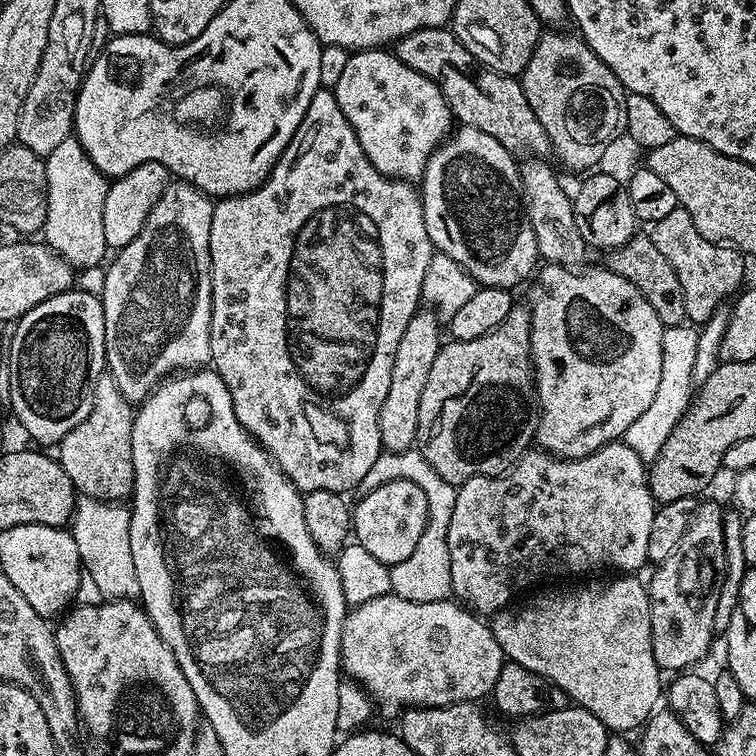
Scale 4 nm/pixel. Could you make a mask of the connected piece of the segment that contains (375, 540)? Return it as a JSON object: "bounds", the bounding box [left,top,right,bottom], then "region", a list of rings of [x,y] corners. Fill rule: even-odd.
{"bounds":[351,480,426,566],"region":[[[386,480],[369,488],[372,489],[351,509],[351,531],[355,543],[389,566],[410,558],[414,546],[418,546],[418,538],[422,538],[422,530],[426,530],[426,494],[422,494],[414,482],[405,480]]]}

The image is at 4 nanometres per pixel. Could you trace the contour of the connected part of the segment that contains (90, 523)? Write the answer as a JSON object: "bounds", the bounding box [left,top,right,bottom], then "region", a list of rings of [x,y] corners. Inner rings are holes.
{"bounds":[70,499,139,600],"region":[[[81,499],[72,513],[70,531],[78,546],[78,554],[83,571],[92,579],[92,584],[101,592],[104,600],[131,600],[139,597],[138,573],[134,570],[134,554],[130,546],[132,518],[129,509],[123,503],[110,500]]]}

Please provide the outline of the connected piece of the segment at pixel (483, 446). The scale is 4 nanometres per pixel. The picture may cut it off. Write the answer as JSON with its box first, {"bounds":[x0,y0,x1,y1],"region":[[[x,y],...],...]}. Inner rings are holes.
{"bounds":[416,303,540,486],"region":[[[513,303],[508,317],[490,334],[469,340],[449,339],[441,343],[438,358],[430,366],[422,402],[418,405],[416,444],[426,462],[457,486],[475,476],[502,476],[525,452],[533,447],[540,421],[540,402],[536,398],[536,382],[530,350],[531,312],[523,303]]]}

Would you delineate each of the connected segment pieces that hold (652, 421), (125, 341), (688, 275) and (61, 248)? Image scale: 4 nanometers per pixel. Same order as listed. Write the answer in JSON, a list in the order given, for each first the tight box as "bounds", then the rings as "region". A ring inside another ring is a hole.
[{"bounds":[623,326,700,462],"region":[[[668,326],[662,334],[662,379],[658,381],[658,391],[650,407],[638,417],[638,422],[633,422],[630,430],[626,430],[623,443],[629,446],[646,462],[654,461],[666,446],[666,438],[678,426],[678,422],[688,407],[692,404],[694,395],[694,353],[698,350],[700,332],[692,326]]]},{"bounds":[104,179,213,406],"region":[[[173,179],[166,186],[162,198],[150,210],[150,218],[146,218],[146,226],[141,232],[136,233],[134,242],[130,242],[125,248],[119,249],[104,276],[104,325],[106,326],[106,342],[104,343],[104,363],[107,375],[118,382],[118,390],[127,398],[133,406],[144,403],[144,399],[156,388],[161,387],[164,381],[181,370],[200,370],[211,361],[210,354],[210,314],[212,313],[212,259],[210,258],[210,218],[212,217],[213,197],[207,196],[202,190],[198,190],[187,180]]]},{"bounds":[650,206,745,326],"region":[[[677,206],[666,214],[666,218],[655,221],[651,225],[650,235],[654,246],[670,266],[674,266],[674,274],[678,274],[678,282],[682,282],[682,298],[686,302],[686,317],[693,325],[702,326],[729,298],[741,291],[744,280],[745,257],[736,248],[728,248],[724,244],[715,244],[702,234],[698,234],[698,226],[694,226],[694,218],[686,209]]]},{"bounds":[42,138,109,269],"region":[[[69,138],[62,142],[44,161],[48,183],[46,222],[42,229],[43,239],[77,269],[88,268],[103,258],[109,251],[106,242],[102,206],[106,202],[109,177],[86,154],[80,141]]]}]

